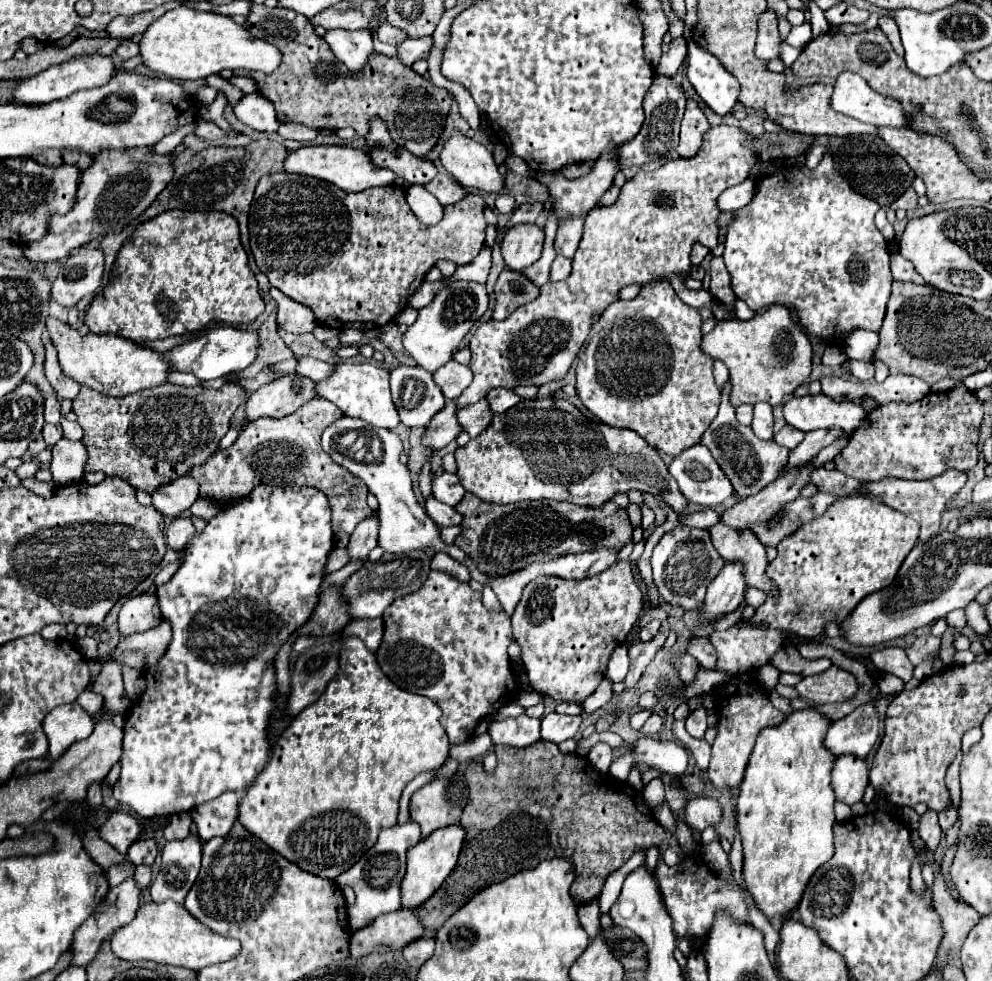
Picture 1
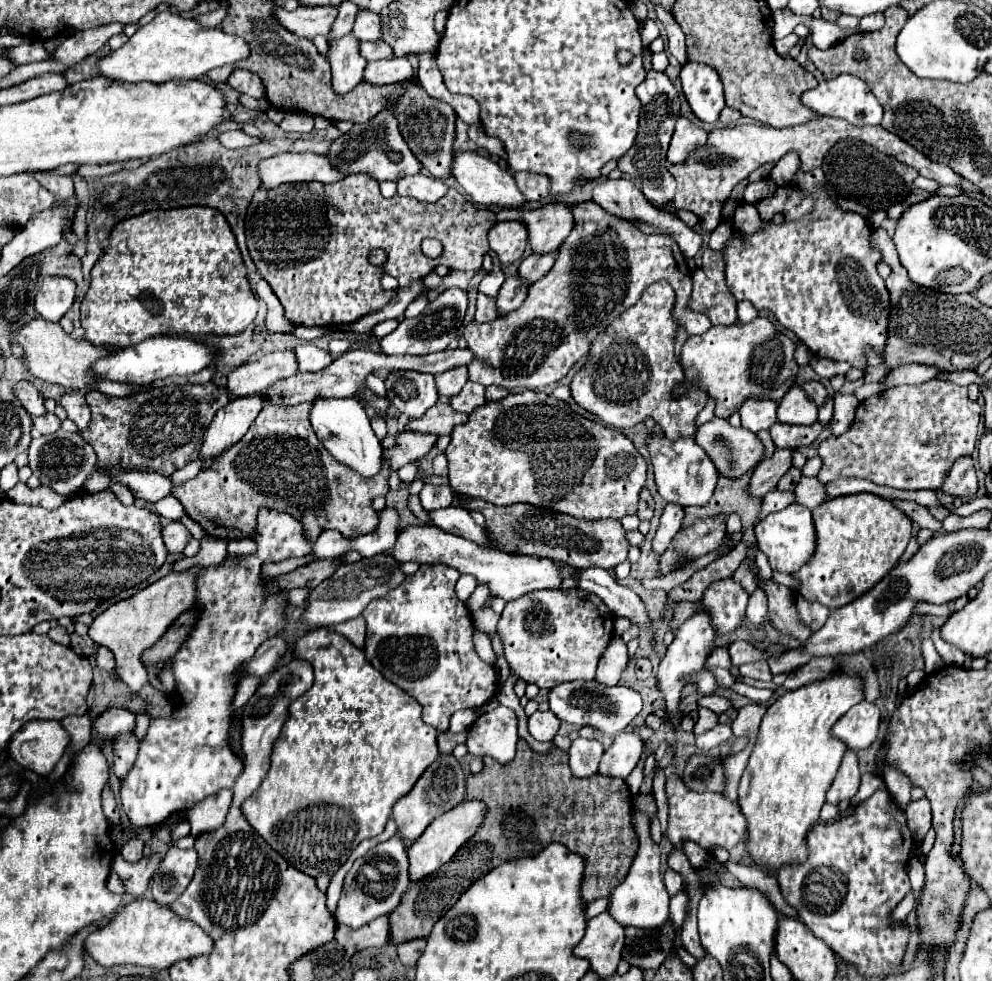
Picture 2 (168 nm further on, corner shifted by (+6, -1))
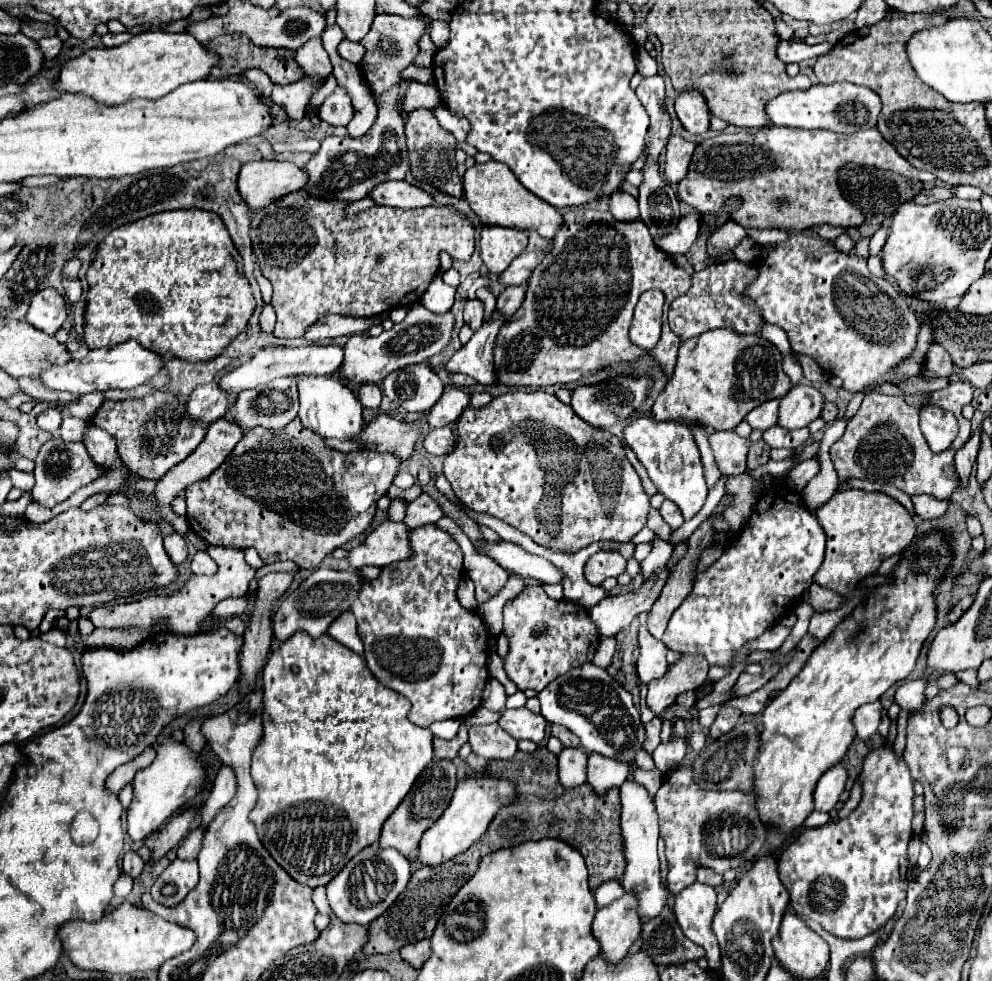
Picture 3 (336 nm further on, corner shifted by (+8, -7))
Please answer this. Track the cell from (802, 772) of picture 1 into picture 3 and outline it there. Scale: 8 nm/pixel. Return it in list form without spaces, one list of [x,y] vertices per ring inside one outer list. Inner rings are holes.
[[[932,531],[930,535],[916,539],[904,553],[902,561],[892,573],[894,585],[880,585],[872,591],[866,607],[858,607],[848,619],[844,619],[832,635],[812,653],[804,669],[790,681],[790,685],[776,695],[762,711],[762,735],[758,755],[754,759],[754,795],[756,811],[764,825],[774,827],[778,833],[798,831],[806,817],[814,811],[814,789],[816,781],[836,763],[842,761],[850,743],[856,737],[852,731],[852,713],[872,701],[878,701],[880,695],[890,689],[894,683],[906,679],[918,659],[918,653],[928,639],[936,623],[934,607],[934,589],[938,579],[944,575],[950,565],[950,551],[944,543],[942,533]]]

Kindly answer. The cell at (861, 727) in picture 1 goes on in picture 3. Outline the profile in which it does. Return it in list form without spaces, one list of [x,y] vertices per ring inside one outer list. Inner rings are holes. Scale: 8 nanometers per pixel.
[[[874,701],[874,703],[868,703],[868,705],[856,709],[856,713],[852,717],[852,723],[854,723],[858,739],[868,741],[876,733],[878,725],[880,725],[880,717],[882,717],[880,711],[882,711],[880,701]]]

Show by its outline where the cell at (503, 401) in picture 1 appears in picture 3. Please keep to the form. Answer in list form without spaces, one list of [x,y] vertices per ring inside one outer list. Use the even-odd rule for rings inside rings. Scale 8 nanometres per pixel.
[[[446,389],[440,401],[428,413],[430,427],[444,427],[456,421],[456,417],[470,405],[470,393],[464,389]]]

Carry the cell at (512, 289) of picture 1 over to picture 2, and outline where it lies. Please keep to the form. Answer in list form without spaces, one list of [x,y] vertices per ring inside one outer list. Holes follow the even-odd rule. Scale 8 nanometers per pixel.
[[[478,293],[474,321],[476,321],[476,323],[486,323],[486,321],[492,321],[492,319],[496,319],[496,317],[498,317],[498,313],[496,313],[496,301],[494,301],[492,297],[486,297],[486,295]]]

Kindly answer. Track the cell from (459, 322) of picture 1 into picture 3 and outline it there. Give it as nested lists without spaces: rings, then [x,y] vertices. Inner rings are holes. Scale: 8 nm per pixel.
[[[412,305],[406,319],[398,325],[394,325],[390,331],[384,331],[380,337],[366,337],[366,335],[352,335],[344,347],[344,361],[342,361],[342,373],[346,377],[352,377],[356,381],[368,381],[378,383],[382,381],[390,371],[402,369],[406,365],[424,363],[430,357],[442,353],[454,331],[454,315],[452,311],[446,311],[444,315],[430,313],[422,305]]]

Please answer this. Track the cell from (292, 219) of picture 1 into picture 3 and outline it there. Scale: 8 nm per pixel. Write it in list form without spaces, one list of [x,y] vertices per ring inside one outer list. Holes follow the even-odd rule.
[[[294,191],[290,195],[284,195],[276,201],[272,201],[270,207],[262,207],[258,211],[252,213],[252,223],[250,223],[250,239],[252,239],[252,249],[254,255],[258,259],[258,267],[262,271],[262,275],[272,283],[274,287],[274,297],[272,297],[272,305],[276,311],[276,329],[274,329],[274,337],[280,339],[296,339],[296,337],[304,337],[306,329],[316,323],[320,317],[326,315],[344,315],[344,317],[376,317],[388,309],[396,309],[396,307],[408,307],[414,305],[422,299],[424,291],[428,289],[428,285],[432,283],[432,279],[436,277],[438,269],[440,269],[440,261],[438,261],[438,253],[446,251],[452,261],[470,261],[472,253],[474,253],[474,237],[476,237],[476,225],[466,219],[462,213],[454,211],[452,207],[424,207],[424,209],[398,209],[398,207],[384,207],[384,205],[374,205],[368,211],[360,211],[354,217],[346,217],[344,209],[348,207],[348,201],[340,201],[340,199],[320,199],[310,195],[308,191]]]

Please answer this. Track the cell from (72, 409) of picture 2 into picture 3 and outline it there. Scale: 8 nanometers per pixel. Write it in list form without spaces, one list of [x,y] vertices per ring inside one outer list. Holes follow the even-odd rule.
[[[92,423],[86,427],[82,443],[86,445],[88,453],[92,453],[92,459],[98,465],[104,467],[114,467],[116,461],[116,441],[112,441],[112,435],[106,433],[100,427],[94,427]]]

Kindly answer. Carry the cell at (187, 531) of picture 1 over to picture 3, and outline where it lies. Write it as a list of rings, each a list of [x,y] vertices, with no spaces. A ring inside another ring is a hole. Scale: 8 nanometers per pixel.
[[[172,533],[172,535],[166,535],[166,537],[164,537],[164,549],[166,549],[168,557],[174,561],[174,565],[184,563],[184,559],[188,557],[186,539],[180,537],[178,533]]]

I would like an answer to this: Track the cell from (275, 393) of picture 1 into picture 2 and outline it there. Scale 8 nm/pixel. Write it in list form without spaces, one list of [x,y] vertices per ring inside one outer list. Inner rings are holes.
[[[260,395],[232,399],[226,407],[222,407],[204,435],[202,453],[198,455],[198,459],[204,463],[212,463],[218,455],[222,455],[222,451],[238,443],[248,431],[250,423],[258,417],[262,407],[264,401],[260,399]]]

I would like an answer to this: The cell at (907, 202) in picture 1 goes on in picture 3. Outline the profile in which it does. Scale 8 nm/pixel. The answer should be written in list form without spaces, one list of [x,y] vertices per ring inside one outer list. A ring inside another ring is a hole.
[[[932,187],[932,189],[922,189],[912,201],[918,205],[926,205],[926,203],[934,203],[934,201],[942,201],[952,197],[952,191],[948,187]]]

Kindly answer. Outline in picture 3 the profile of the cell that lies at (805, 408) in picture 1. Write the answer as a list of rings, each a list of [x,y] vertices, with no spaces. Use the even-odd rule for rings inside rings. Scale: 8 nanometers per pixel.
[[[794,385],[786,397],[780,399],[778,425],[784,429],[808,427],[820,417],[824,397],[812,385]]]

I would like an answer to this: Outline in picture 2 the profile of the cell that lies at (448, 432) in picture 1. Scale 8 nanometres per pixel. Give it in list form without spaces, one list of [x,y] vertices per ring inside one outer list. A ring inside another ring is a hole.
[[[310,403],[296,407],[266,405],[236,445],[194,479],[172,489],[172,495],[184,505],[186,513],[210,537],[226,541],[250,539],[256,535],[256,517],[262,507],[294,515],[302,521],[304,535],[310,541],[316,541],[326,529],[338,529],[344,537],[366,535],[378,527],[378,513],[372,509],[372,499],[388,493],[390,471],[418,461],[436,443],[436,435],[402,431],[396,435],[396,445],[384,449],[382,471],[374,475],[376,479],[362,479],[362,475],[338,463],[322,447],[308,421],[310,407]]]

